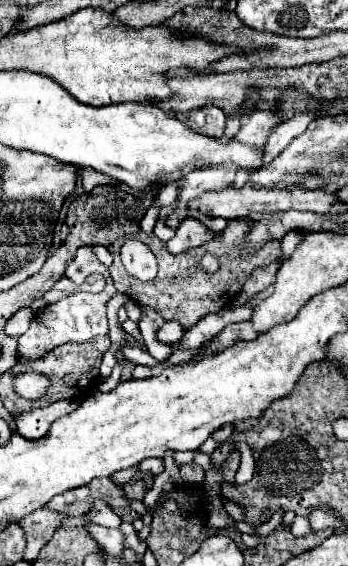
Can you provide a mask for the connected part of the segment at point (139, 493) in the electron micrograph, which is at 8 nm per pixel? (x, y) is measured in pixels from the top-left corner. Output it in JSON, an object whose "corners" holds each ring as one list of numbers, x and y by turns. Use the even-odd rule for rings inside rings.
{"corners":[[139,480,138,482,132,485,131,484,124,485,123,491,125,498,142,501,148,490,145,486,145,481]]}

